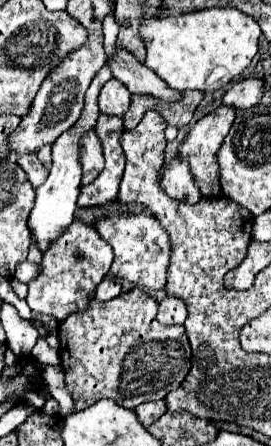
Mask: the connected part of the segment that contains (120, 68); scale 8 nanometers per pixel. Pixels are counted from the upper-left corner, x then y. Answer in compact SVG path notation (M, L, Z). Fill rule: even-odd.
M116 49L110 61L110 69L118 81L126 85L132 95L152 95L162 101L180 101L182 93L170 89L154 71L146 69L142 63L136 61L132 53L124 49Z

